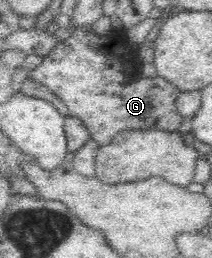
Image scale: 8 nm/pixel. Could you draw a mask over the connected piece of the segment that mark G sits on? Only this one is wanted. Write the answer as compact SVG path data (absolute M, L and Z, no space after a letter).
M77 28L43 58L40 65L27 72L28 78L44 85L65 104L71 116L79 118L83 126L89 130L91 138L100 147L109 145L121 130L157 129L175 133L181 127L182 116L177 111L175 100L181 93L172 83L162 77L148 78L141 73L131 73L124 69L121 72L121 61L117 61L117 53L109 53L109 44L101 45L101 35L89 28Z

